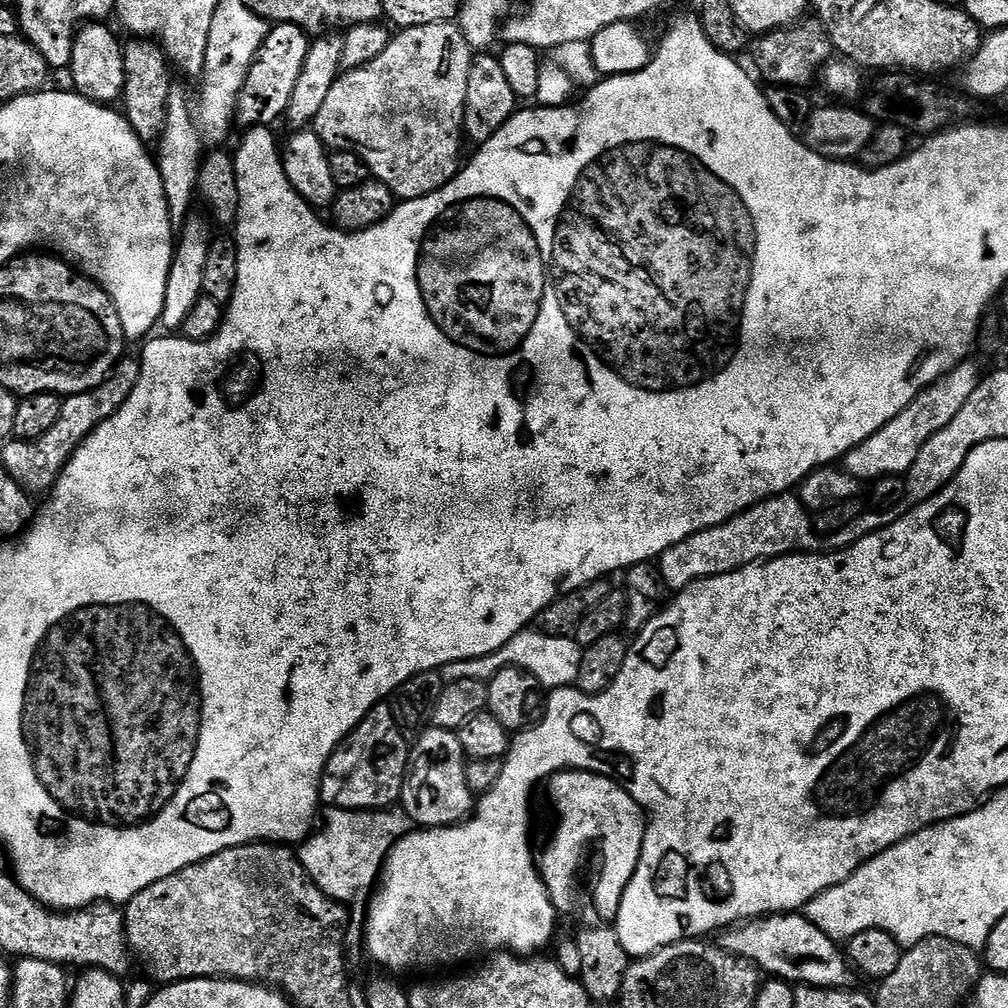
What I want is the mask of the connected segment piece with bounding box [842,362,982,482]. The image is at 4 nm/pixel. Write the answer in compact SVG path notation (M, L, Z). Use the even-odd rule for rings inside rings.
M973 362L960 364L954 370L950 370L942 378L938 378L923 392L917 394L914 402L902 410L882 430L870 434L858 446L854 446L842 458L842 467L845 472L854 477L857 482L875 482L881 480L883 476L903 477L910 470L920 453L920 447L942 430L942 426L950 426L954 422L954 417L958 415L958 410L970 402L970 394L978 390L982 379L982 371Z

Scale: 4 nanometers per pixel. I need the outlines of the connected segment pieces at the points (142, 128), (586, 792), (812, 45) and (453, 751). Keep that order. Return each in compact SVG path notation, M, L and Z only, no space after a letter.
M132 38L129 41L124 44L122 111L134 134L138 134L144 144L152 146L164 135L164 127L168 121L168 99L174 91L174 72L159 43L148 38Z
M565 770L556 773L547 781L548 796L552 799L552 808L556 811L556 833L552 836L552 841L544 848L544 853L539 853L538 867L540 877L548 891L548 897L557 913L564 914L576 904L576 879L580 876L580 867L584 864L584 855L588 852L588 847L595 840L601 840L600 844L600 877L596 880L596 885L592 888L592 904L596 907L596 912L601 916L601 921L612 922L619 917L620 908L626 903L628 887L638 870L638 862L642 858L642 846L648 833L648 821L643 808L634 802L624 787L611 780L609 776L599 776L593 772L582 772L579 770Z
M804 18L789 27L757 35L751 41L751 52L752 60L760 71L761 81L801 90L807 89L807 84L815 76L817 79L821 75L822 69L834 56L830 34L825 30L824 23L815 18Z
M435 726L425 727L421 731L414 744L414 755L410 760L402 797L402 807L413 825L420 828L446 828L471 817L474 797L470 786L466 786L465 763L466 757L457 733Z

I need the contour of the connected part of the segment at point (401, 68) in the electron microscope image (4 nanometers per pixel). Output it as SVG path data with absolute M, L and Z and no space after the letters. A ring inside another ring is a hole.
M456 22L414 26L413 28L405 28L397 31L389 39L386 50L382 50L382 54L378 54L378 58L374 58L374 62L370 62L361 68L353 68L345 71L336 79L334 86L330 86L330 95L327 96L325 104L322 105L322 110L318 110L318 118L314 121L316 137L326 146L347 146L351 151L358 153L366 162L369 173L375 179L382 181L396 195L397 201L422 198L426 194L438 191L442 185L450 183L462 167L460 147L466 144L464 108L466 106L466 82L468 81L470 49L467 44L458 42L460 39L460 26Z

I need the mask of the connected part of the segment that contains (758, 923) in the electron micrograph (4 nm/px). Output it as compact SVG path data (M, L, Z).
M773 914L743 921L723 929L718 936L719 947L730 954L749 960L761 973L788 981L793 986L830 989L851 989L854 969L848 963L845 949L832 940L803 914Z

